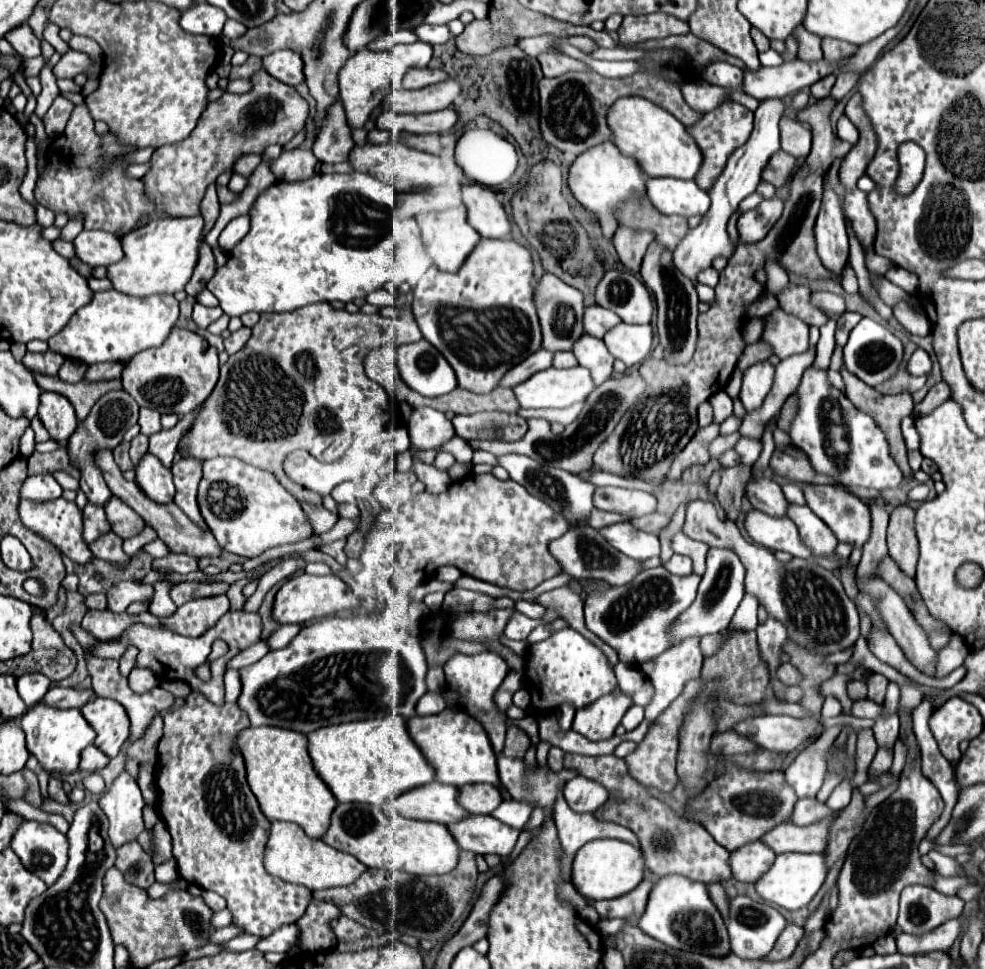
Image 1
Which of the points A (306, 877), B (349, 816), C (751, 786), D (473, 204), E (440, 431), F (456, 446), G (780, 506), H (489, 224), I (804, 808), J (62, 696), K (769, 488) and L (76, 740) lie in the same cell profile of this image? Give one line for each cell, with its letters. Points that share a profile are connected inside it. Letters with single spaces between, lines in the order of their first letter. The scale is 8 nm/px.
A
B
C
D H
E
F
G K
I
J
L

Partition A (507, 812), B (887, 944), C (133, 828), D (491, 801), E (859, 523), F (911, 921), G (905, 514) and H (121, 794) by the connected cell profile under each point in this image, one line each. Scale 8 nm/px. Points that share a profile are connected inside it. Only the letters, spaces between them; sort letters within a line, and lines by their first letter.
A
B
C H
D
E
F
G

